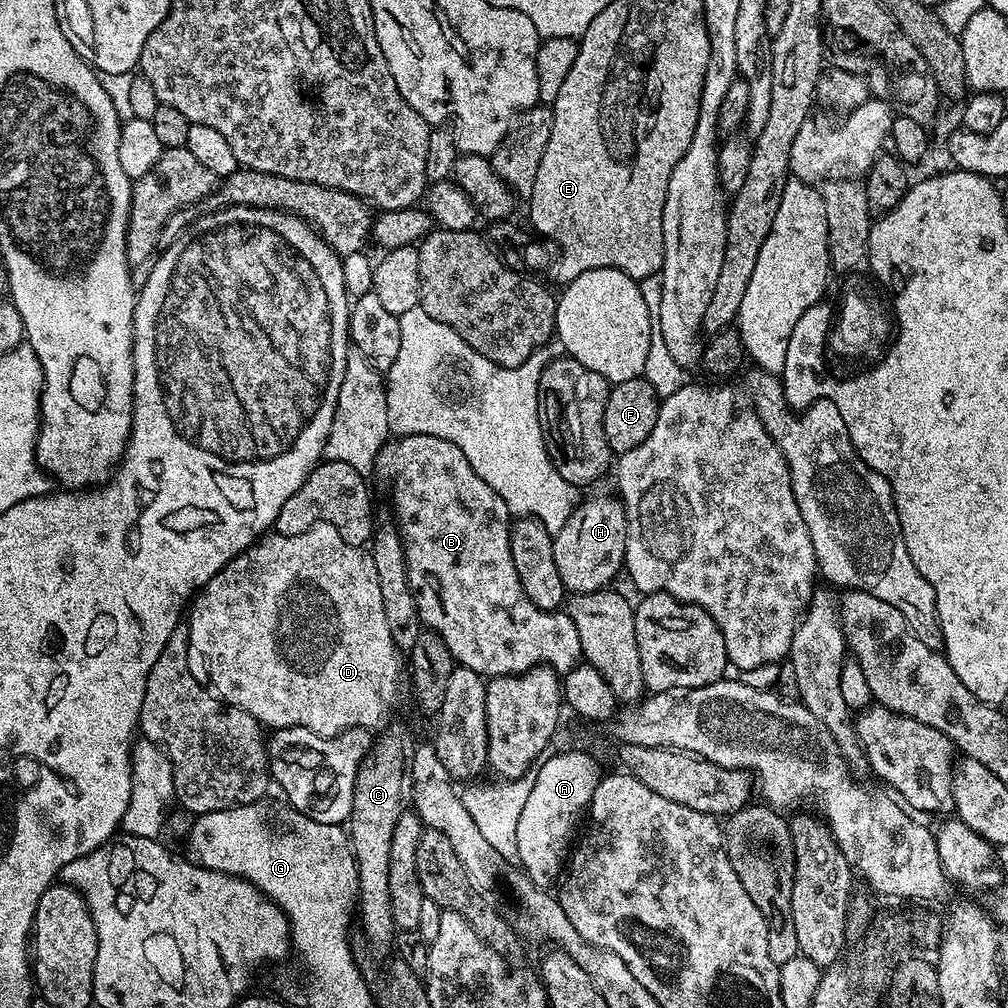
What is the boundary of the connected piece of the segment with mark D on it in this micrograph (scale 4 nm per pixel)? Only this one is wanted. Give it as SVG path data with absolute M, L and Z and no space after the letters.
M315 524L310 526L310 530L293 536L279 534L261 536L255 544L251 544L242 554L238 554L226 567L218 570L218 574L214 574L214 578L210 578L210 582L206 582L206 586L196 593L186 612L186 627L195 655L197 652L208 663L207 683L211 691L223 703L246 710L246 714L250 714L262 726L272 730L305 728L314 730L314 734L319 736L336 736L348 728L376 730L389 719L388 711L391 710L392 703L400 692L402 652L394 646L394 638L390 638L386 614L382 611L382 590L378 583L378 569L374 567L374 558L371 551L350 546L350 542L342 538L339 528L333 524Z

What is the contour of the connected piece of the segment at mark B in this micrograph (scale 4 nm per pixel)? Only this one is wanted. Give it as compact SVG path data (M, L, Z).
M428 434L389 439L376 455L374 472L392 487L394 523L404 543L406 574L418 606L420 623L425 629L437 632L442 642L450 646L450 654L457 665L491 678L516 676L540 665L563 674L581 663L578 626L574 626L567 611L547 612L526 598L510 554L510 513L506 502L474 474L474 466L466 462L466 454L462 454L454 442Z

